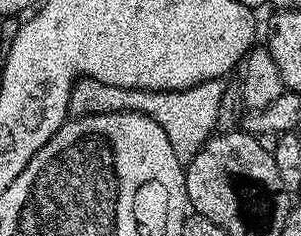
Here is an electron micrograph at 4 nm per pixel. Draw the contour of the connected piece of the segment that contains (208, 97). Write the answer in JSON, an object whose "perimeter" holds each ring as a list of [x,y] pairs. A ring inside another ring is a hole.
{"perimeter":[[[83,77],[74,82],[70,98],[68,99],[68,114],[71,118],[108,115],[109,113],[143,113],[148,115],[152,119],[156,119],[156,123],[160,123],[160,127],[164,127],[164,135],[168,135],[168,139],[172,143],[172,151],[176,151],[178,160],[185,163],[198,154],[200,147],[204,147],[204,143],[209,141],[218,129],[220,98],[224,95],[226,87],[227,82],[219,79],[216,81],[205,81],[199,85],[194,85],[191,89],[181,91],[171,91],[168,89],[152,91],[151,89],[112,87],[108,83],[100,83],[91,77]]]}

